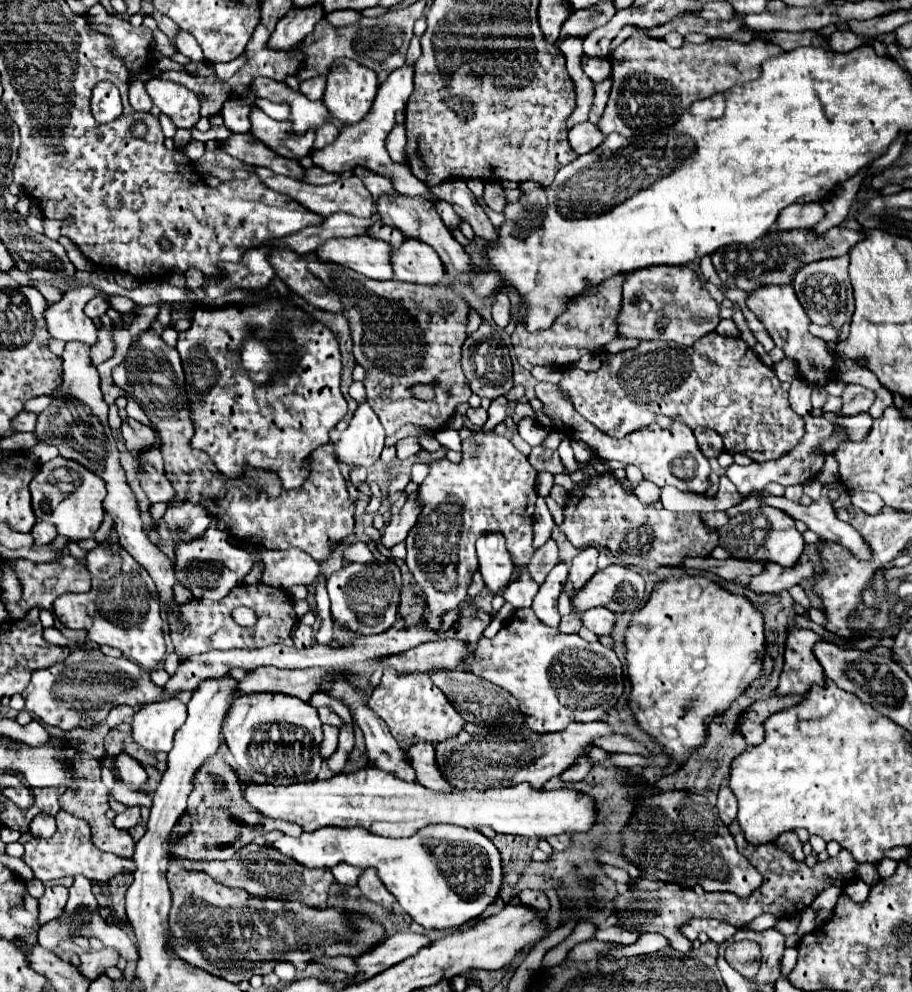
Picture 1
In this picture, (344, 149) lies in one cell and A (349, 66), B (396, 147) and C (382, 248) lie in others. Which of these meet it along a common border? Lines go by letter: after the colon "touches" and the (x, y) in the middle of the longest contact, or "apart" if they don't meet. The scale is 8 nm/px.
A: touches (369, 108)
B: touches (387, 149)
C: apart

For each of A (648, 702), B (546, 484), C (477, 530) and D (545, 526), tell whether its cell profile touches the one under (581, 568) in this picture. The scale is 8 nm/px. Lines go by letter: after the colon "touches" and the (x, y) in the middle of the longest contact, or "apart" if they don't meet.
A: apart
B: apart
C: apart
D: apart

